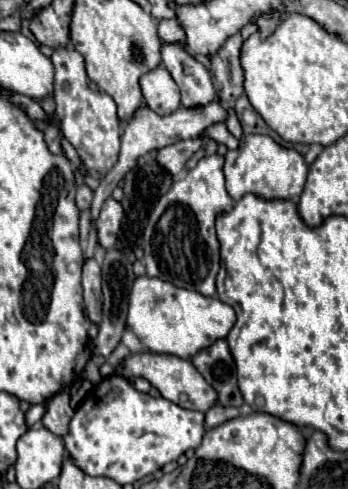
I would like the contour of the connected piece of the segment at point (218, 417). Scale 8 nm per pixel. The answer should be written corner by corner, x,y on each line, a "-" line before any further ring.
214,405
212,409
206,411
206,417
204,417
204,427
206,429
212,429
228,419
234,419
238,415
238,409
232,409
232,407
220,407
220,405

